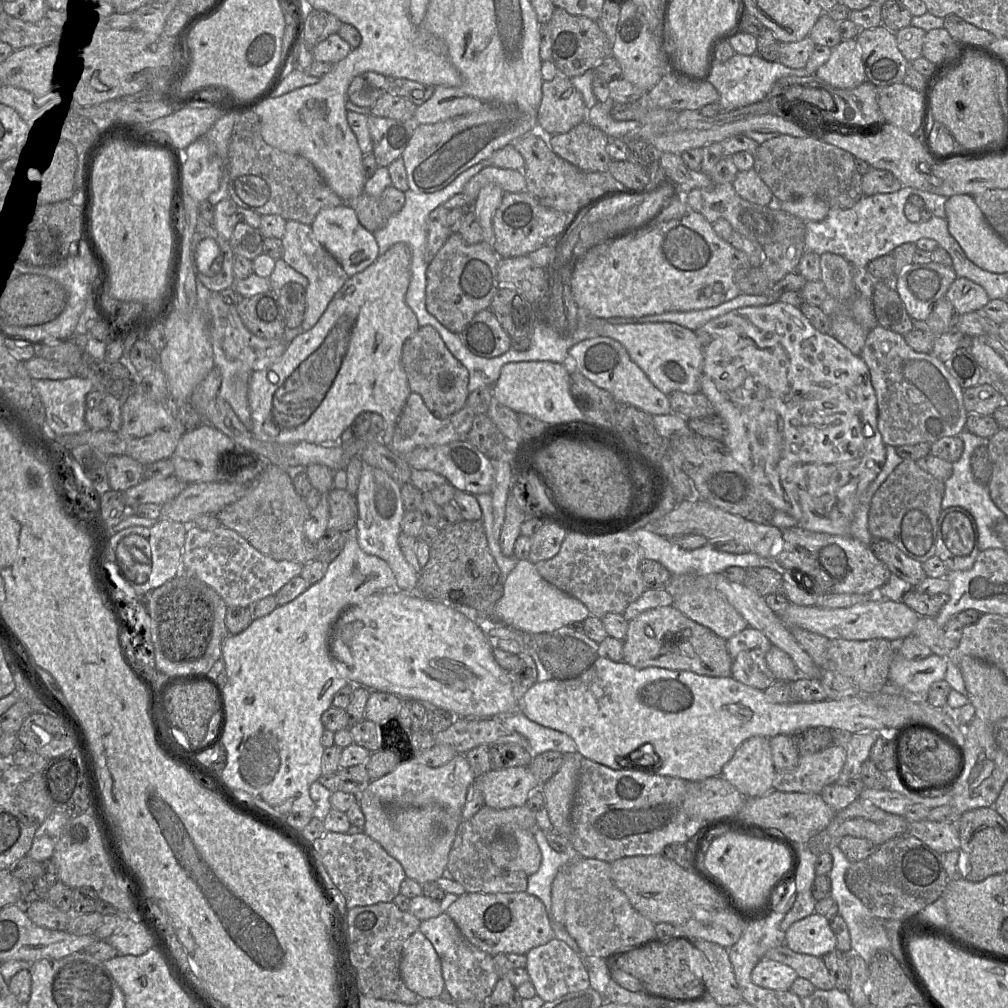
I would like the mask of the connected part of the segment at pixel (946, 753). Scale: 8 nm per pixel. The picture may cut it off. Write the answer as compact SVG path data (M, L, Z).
M925 730L904 732L899 739L898 752L908 770L929 784L948 780L958 765L956 751Z

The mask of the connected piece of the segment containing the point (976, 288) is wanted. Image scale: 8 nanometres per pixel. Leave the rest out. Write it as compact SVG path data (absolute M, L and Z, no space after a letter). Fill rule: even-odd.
M962 277L954 280L946 297L958 315L980 311L990 300L983 287Z

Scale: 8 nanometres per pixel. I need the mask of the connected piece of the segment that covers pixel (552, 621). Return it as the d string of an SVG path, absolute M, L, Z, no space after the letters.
M519 560L504 581L503 595L494 608L494 618L482 618L475 610L462 605L450 605L472 621L487 629L487 623L506 624L527 633L552 633L572 622L583 622L590 612L577 598L547 582L530 560Z

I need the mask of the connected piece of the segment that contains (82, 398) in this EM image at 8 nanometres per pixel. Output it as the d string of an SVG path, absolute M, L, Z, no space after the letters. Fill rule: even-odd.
M88 379L33 380L45 410L46 433L51 437L89 429L85 420L86 395L94 389Z

